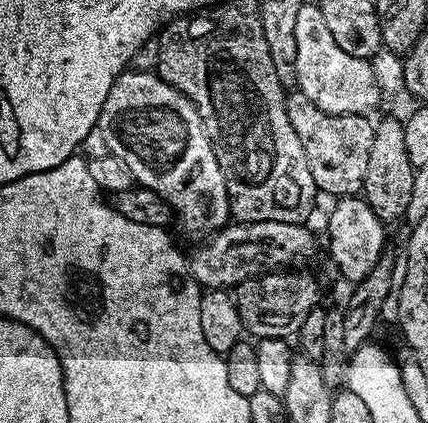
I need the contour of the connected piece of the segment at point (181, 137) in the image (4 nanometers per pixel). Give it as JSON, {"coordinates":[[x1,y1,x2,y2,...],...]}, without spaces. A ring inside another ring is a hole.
{"coordinates":[[128,69,119,74,117,81,113,81,113,89,109,89,109,97,105,97,105,105,99,114,97,131,98,134,103,134,103,143,107,146,104,148,106,148,110,154,121,157,121,161,125,161,125,165,129,165,129,169,133,172,136,184,160,195,160,197,170,205,177,223,180,223,189,234,210,237,214,235,215,232,221,231,224,227,228,226,229,220,231,219,231,206,229,205,227,190,225,189,225,177,221,173,221,165,217,165,217,157,213,153,213,145,205,133,201,117,197,113,197,109,194,105,177,89,173,89,173,85,166,83,155,71,135,72]]}

